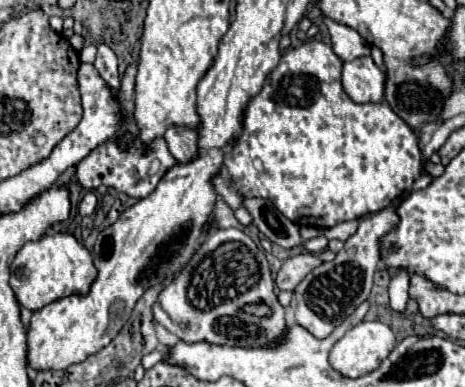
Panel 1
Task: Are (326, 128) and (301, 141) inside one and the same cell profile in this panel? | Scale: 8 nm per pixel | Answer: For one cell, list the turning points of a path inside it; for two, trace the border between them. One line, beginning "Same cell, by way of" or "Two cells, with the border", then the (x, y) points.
Same cell, by way of (314, 142), (307, 151)

